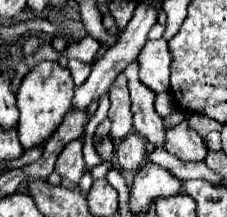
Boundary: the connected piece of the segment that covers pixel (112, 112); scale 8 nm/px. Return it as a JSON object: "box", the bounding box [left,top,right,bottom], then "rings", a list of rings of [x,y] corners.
{"box":[109,73,133,139],"rings":[[[123,73],[111,85],[109,99],[111,99],[111,109],[109,109],[111,137],[113,139],[123,139],[129,133],[133,133],[131,99],[129,99],[129,89],[127,89],[127,77]]]}

